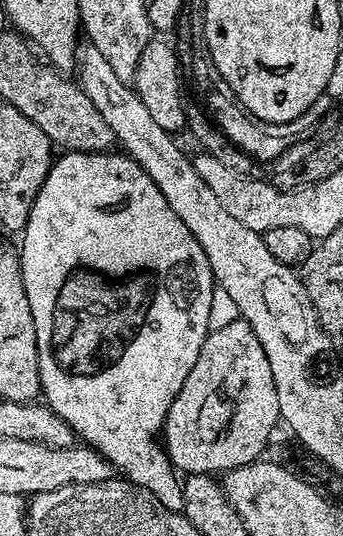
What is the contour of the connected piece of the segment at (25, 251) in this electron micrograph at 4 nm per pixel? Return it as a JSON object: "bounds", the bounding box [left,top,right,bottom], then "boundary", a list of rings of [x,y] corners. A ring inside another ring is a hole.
{"bounds":[19,151,215,513],"boundary":[[[68,151],[62,152],[60,156],[54,160],[51,171],[47,175],[47,179],[43,183],[43,187],[39,191],[39,195],[35,199],[35,203],[31,207],[31,215],[27,219],[27,227],[24,233],[20,234],[19,252],[21,254],[21,278],[23,279],[23,287],[27,291],[27,303],[31,303],[31,319],[35,319],[35,339],[37,340],[37,354],[39,355],[39,379],[41,380],[40,396],[43,398],[44,404],[55,411],[55,415],[59,415],[59,419],[63,419],[73,428],[74,434],[78,438],[81,437],[86,446],[90,449],[96,449],[102,457],[109,460],[110,465],[119,467],[126,478],[132,481],[138,490],[147,491],[155,499],[159,499],[159,503],[163,503],[171,511],[176,513],[182,512],[185,507],[185,490],[182,482],[179,480],[178,470],[174,469],[171,459],[165,454],[164,444],[159,440],[159,434],[165,427],[165,416],[171,407],[171,403],[175,399],[175,395],[179,395],[179,387],[183,387],[183,379],[187,379],[187,375],[191,372],[191,367],[195,367],[195,359],[199,359],[199,347],[203,347],[205,336],[209,334],[209,320],[211,319],[211,299],[215,292],[215,282],[213,280],[213,272],[211,271],[211,263],[207,263],[207,255],[203,255],[203,247],[199,247],[199,239],[195,239],[195,235],[191,235],[191,231],[187,231],[187,223],[183,223],[183,219],[179,219],[179,215],[175,215],[175,211],[171,211],[171,203],[167,203],[167,199],[163,199],[163,191],[159,191],[159,187],[155,187],[155,183],[151,179],[151,175],[147,175],[147,171],[143,171],[143,167],[139,167],[139,163],[135,163],[124,152],[110,151],[107,153],[71,153]]]}

